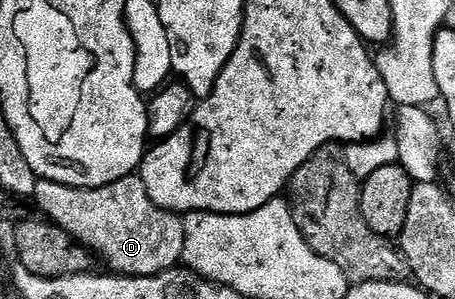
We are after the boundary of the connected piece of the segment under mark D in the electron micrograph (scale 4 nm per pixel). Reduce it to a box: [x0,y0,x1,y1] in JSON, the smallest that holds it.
[32,173,185,276]

